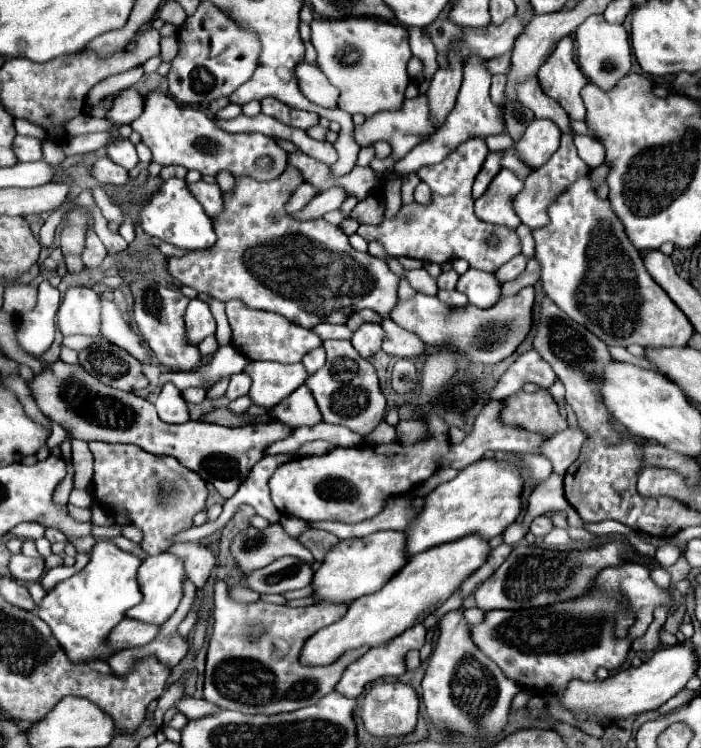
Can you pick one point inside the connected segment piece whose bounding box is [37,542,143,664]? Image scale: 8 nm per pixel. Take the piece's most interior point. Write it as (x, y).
(81, 611)

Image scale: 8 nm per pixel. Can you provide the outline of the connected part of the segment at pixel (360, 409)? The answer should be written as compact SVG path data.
M325 340L327 364L307 378L307 386L315 396L323 422L347 426L349 430L367 436L381 422L385 414L385 396L379 388L379 378L373 364L359 356L349 340Z

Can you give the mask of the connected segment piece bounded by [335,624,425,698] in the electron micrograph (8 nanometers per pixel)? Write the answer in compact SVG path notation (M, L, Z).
M417 624L417 626L409 628L409 630L405 630L403 634L395 636L395 638L389 640L387 644L371 648L371 650L369 650L367 654L363 654L359 660L355 660L353 664L349 664L347 670L343 672L343 676L341 676L341 680L339 680L339 684L337 684L335 690L337 690L339 694L347 696L347 698L359 698L359 696L363 694L363 690L365 690L367 684L371 684L371 682L375 682L375 680L381 680L381 678L387 678L387 676L399 678L399 676L405 674L405 670L407 670L407 668L405 668L405 654L407 654L409 650L419 650L423 644L425 644L425 628L423 628L423 624Z

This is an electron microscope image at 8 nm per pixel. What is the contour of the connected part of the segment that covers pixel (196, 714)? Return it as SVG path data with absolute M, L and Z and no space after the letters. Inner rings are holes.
M183 696L183 698L175 704L175 708L177 708L179 712L183 712L189 720L201 718L201 716L207 716L207 714L217 714L217 712L219 712L219 706L215 706L215 704L211 704L211 702L205 702L205 700L195 700L195 698L191 698L191 696Z

